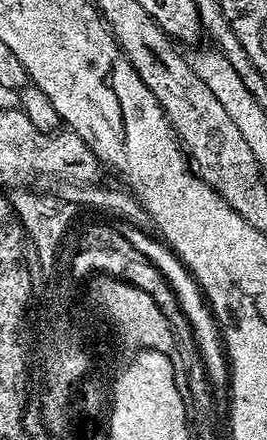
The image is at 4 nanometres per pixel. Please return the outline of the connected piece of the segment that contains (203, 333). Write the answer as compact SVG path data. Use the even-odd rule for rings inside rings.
M128 224L120 227L121 234L127 238L155 266L163 276L163 280L175 292L175 300L179 300L179 308L183 308L183 316L187 316L187 324L195 332L195 340L199 348L199 356L203 360L203 368L207 372L209 389L214 403L228 403L229 396L229 359L225 357L225 342L221 339L221 329L217 326L215 316L211 312L209 302L205 298L201 285L191 276L191 272L179 260L179 256L169 246L166 246L160 237L146 231L139 226Z

